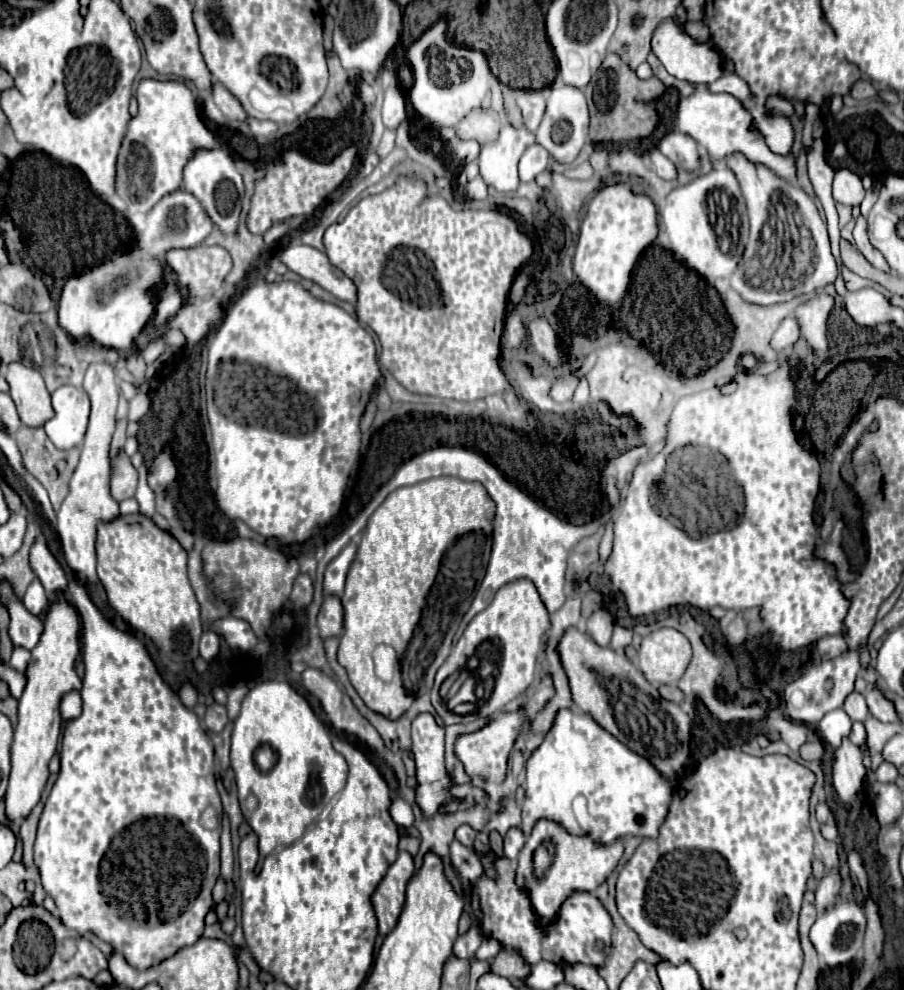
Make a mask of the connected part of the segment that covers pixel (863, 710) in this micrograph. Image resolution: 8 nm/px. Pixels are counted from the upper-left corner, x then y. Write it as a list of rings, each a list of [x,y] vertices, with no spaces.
[[[853,692],[849,694],[849,698],[845,698],[843,702],[843,710],[847,712],[847,716],[855,722],[855,720],[865,720],[869,716],[869,710],[867,710],[867,704],[865,704],[865,696],[859,694],[859,692]]]

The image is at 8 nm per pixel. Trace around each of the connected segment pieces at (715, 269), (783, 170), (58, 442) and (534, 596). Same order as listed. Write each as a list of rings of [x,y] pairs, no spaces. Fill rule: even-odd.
[[[717,168],[717,170],[711,170],[709,174],[703,174],[703,176],[697,176],[695,180],[683,184],[683,186],[677,186],[665,200],[665,208],[659,212],[659,226],[661,230],[667,234],[669,242],[671,242],[671,248],[673,252],[693,270],[697,270],[703,278],[729,278],[735,268],[737,268],[737,262],[741,258],[741,250],[743,246],[747,244],[747,236],[749,236],[749,220],[747,220],[747,208],[745,208],[745,200],[743,200],[743,194],[739,190],[739,182],[735,178],[735,174],[729,170],[729,168]],[[713,188],[723,188],[725,192],[729,192],[729,196],[735,198],[735,208],[739,212],[739,218],[741,218],[741,238],[739,238],[739,248],[735,254],[725,254],[721,252],[719,244],[717,244],[717,234],[707,218],[707,192],[713,190]]]
[[[697,86],[695,92],[687,98],[679,100],[677,106],[677,114],[675,114],[675,126],[691,136],[693,140],[697,140],[697,144],[701,144],[711,158],[721,160],[733,152],[743,152],[751,162],[761,162],[767,168],[771,168],[777,176],[793,180],[795,178],[795,164],[793,164],[793,156],[777,156],[773,154],[763,136],[757,132],[751,132],[751,114],[731,96],[731,94],[713,94],[709,92],[709,88],[705,86]]]
[[[61,386],[51,394],[55,416],[45,422],[45,432],[57,448],[75,448],[83,442],[89,418],[89,398],[85,390]]]
[[[515,580],[505,584],[493,598],[493,602],[479,612],[469,626],[465,628],[463,636],[459,638],[459,642],[455,644],[453,652],[449,654],[449,658],[445,660],[445,664],[437,670],[435,676],[435,686],[431,690],[431,702],[433,706],[441,706],[441,698],[439,698],[439,686],[457,670],[461,670],[469,656],[477,652],[477,648],[483,642],[497,642],[493,648],[493,654],[499,654],[499,674],[495,680],[495,688],[493,688],[493,714],[501,712],[511,700],[519,698],[535,680],[535,666],[537,666],[537,654],[541,650],[541,642],[545,632],[549,630],[549,614],[543,606],[543,602],[539,600],[539,594],[535,590],[535,586],[529,580]]]

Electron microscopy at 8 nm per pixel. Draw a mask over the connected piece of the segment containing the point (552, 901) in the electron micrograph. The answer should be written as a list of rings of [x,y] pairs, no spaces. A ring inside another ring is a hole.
[[[541,818],[531,836],[527,838],[521,854],[519,854],[519,866],[517,866],[517,878],[525,878],[527,884],[531,886],[531,904],[535,914],[541,918],[541,924],[549,924],[561,902],[575,890],[585,890],[585,892],[593,892],[599,884],[603,884],[607,880],[607,876],[615,870],[617,862],[623,856],[623,840],[615,840],[613,844],[597,844],[587,836],[575,836],[569,834],[559,822]],[[543,840],[551,840],[555,844],[555,858],[551,862],[551,866],[545,870],[543,876],[535,876],[535,866],[533,866],[533,852],[535,848],[543,842]]]

